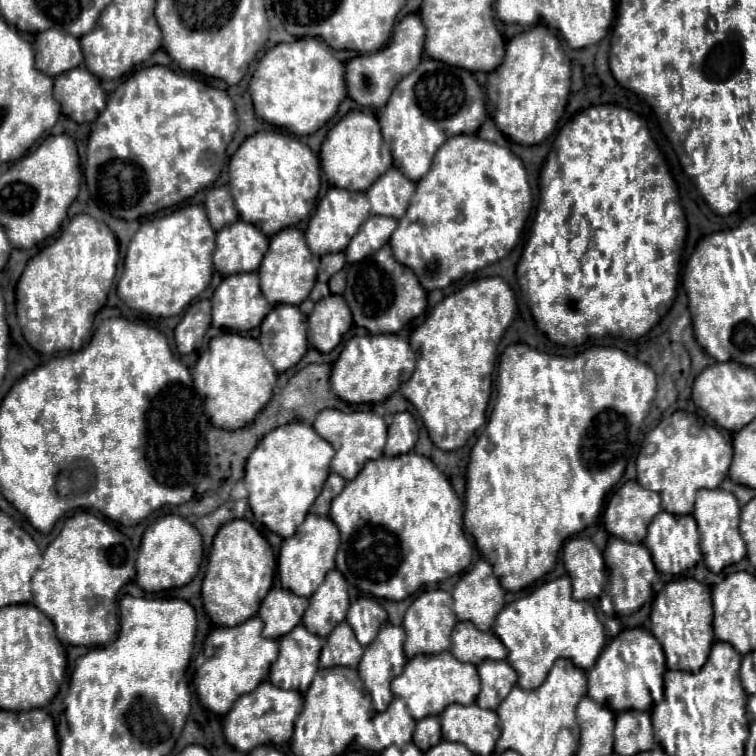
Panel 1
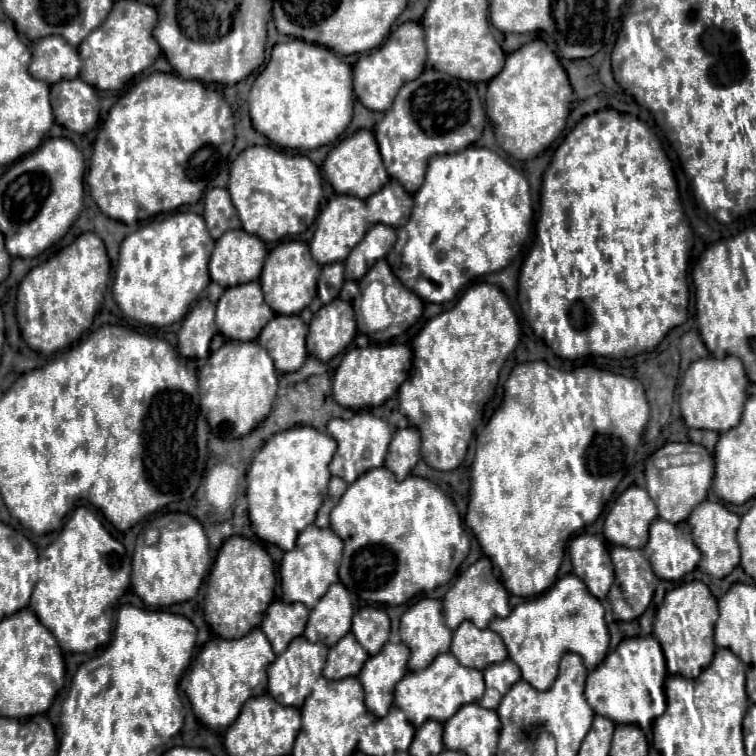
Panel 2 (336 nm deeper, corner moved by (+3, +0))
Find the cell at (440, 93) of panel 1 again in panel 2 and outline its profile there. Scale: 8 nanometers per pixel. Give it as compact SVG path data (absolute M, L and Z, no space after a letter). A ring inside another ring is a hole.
M428 67L418 79L402 85L392 107L374 127L374 137L388 175L400 181L408 193L416 193L424 181L428 159L474 145L482 135L484 121L484 107L472 83Z

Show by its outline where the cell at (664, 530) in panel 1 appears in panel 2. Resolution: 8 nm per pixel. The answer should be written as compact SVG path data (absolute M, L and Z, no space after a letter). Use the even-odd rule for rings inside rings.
M656 519L642 553L650 561L656 577L664 581L682 579L686 573L694 571L700 561L700 551L692 541L690 525L686 521L668 523L664 519Z

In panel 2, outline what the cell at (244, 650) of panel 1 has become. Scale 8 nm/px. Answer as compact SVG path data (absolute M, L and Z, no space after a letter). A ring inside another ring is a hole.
M256 627L250 635L234 641L214 637L196 655L188 673L180 681L180 689L188 695L194 715L214 731L226 731L230 723L240 715L242 703L250 697L266 693L266 671L276 659L270 641Z

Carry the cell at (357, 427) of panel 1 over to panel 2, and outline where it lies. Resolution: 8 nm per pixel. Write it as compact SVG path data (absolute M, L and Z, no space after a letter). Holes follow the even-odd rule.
M356 413L352 419L332 419L326 429L338 443L334 459L330 463L330 473L344 479L346 483L354 483L362 473L382 467L388 451L388 443L392 439L392 429L388 421L374 417L372 413Z

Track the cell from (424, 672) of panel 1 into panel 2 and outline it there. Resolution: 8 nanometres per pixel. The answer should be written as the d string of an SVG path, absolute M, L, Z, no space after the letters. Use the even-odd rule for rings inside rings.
M442 653L426 669L406 673L404 679L398 681L398 687L394 689L394 703L396 707L402 707L402 711L406 711L406 719L414 725L414 729L418 729L428 719L444 723L446 719L450 719L450 715L454 715L454 711L458 711L458 707L476 703L482 695L482 671L460 665L452 653Z

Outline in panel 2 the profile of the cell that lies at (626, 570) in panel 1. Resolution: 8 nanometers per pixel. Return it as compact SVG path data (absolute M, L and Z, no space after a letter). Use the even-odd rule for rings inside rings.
M612 547L612 563L616 571L616 579L610 587L606 599L602 601L605 608L605 621L609 624L612 622L627 622L638 619L650 605L656 589L656 575L650 567L650 561L642 555L640 549L630 549L630 547Z

